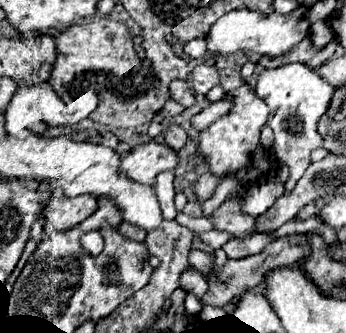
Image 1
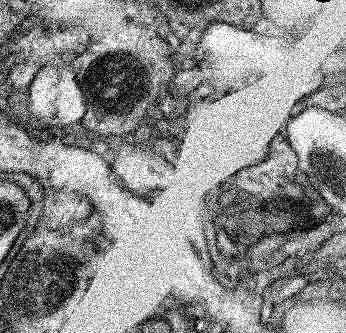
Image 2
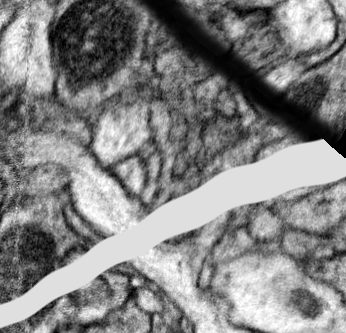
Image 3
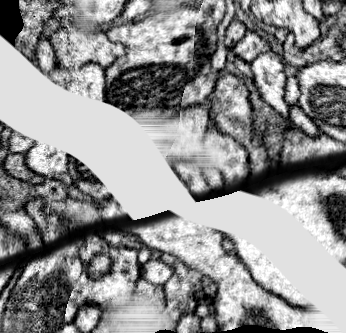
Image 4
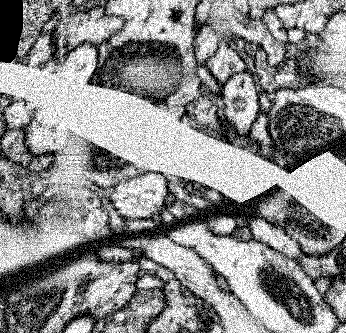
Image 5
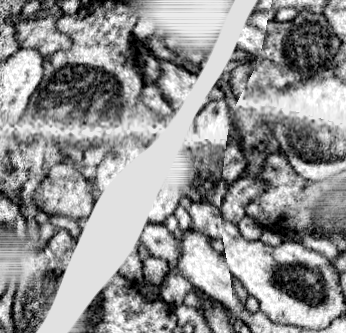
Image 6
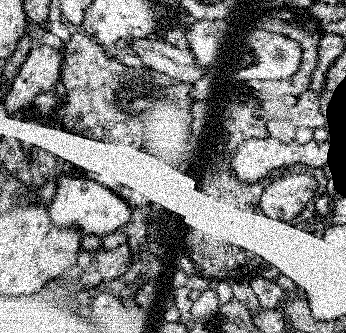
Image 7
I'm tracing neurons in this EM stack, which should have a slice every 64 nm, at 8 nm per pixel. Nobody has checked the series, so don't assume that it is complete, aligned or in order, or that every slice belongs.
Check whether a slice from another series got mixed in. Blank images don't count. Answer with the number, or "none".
7

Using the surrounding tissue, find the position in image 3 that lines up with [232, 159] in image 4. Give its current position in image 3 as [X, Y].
[173, 134]

